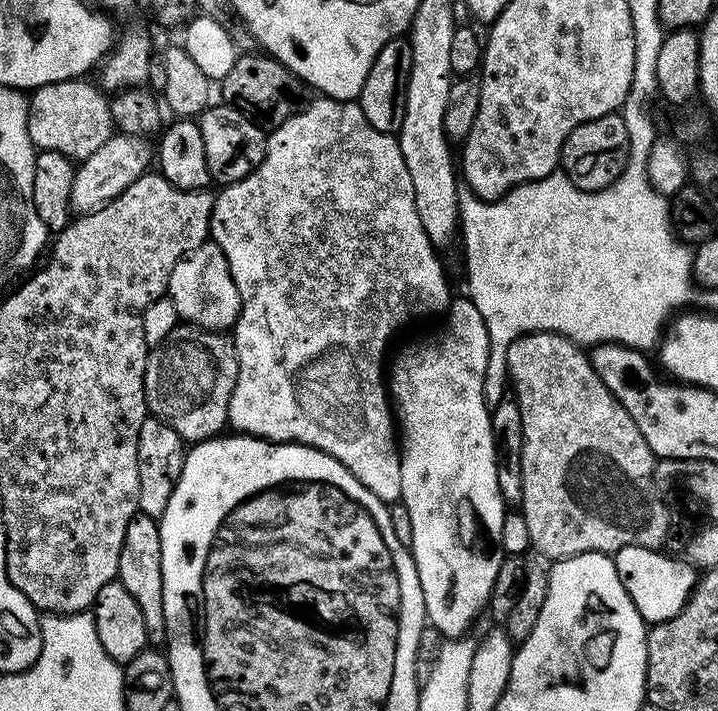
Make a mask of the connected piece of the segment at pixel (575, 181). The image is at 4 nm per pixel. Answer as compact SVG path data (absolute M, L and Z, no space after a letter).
M611 112L602 118L582 122L582 126L570 130L570 138L566 138L562 146L560 168L574 186L584 192L597 192L610 187L620 177L628 164L628 153L631 150L630 125L624 121L623 115Z

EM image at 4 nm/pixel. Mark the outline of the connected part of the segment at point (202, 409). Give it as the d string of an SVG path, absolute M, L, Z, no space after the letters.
M181 323L149 351L144 375L144 397L155 419L174 426L185 442L210 440L228 424L230 394L238 382L238 354L231 335L211 328Z

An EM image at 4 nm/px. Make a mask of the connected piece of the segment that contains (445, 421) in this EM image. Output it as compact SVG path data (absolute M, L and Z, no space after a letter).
M467 298L453 299L448 305L446 313L448 321L444 324L444 333L437 338L436 344L420 344L417 348L404 348L396 356L396 361L391 361L390 371L386 376L386 387L390 393L391 403L398 413L398 428L402 433L402 451L400 465L402 466L402 494L400 500L410 510L410 526L412 527L412 542L410 551L412 561L416 563L418 578L424 595L424 610L426 620L431 627L440 631L441 637L460 638L472 624L472 619L479 612L485 611L488 599L494 586L494 578L498 578L502 549L500 535L506 513L504 499L498 490L498 474L496 473L496 455L494 454L494 438L492 437L492 417L487 402L484 401L484 379L486 378L486 362L488 361L488 347L490 338L486 330L486 322L482 314L478 314L478 306Z

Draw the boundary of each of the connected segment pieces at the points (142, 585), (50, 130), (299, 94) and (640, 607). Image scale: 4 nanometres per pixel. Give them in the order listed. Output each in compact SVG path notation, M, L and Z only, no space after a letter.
M137 514L130 526L126 526L126 538L122 538L122 554L118 558L118 579L133 596L134 602L138 602L138 610L142 610L149 645L163 645L166 614L162 610L162 538L160 525L154 518Z
M84 78L63 80L37 88L31 93L28 101L28 133L37 149L57 152L67 160L79 162L90 158L90 154L94 154L94 150L98 150L98 146L102 146L102 142L111 138L114 134L114 125L108 105L109 97L95 83L92 85L87 84L88 82Z
M252 54L237 55L230 74L226 74L219 85L218 92L224 95L221 96L223 103L232 105L265 130L282 126L282 122L294 118L294 114L298 114L309 103L310 89L287 66L279 64L271 56L248 55Z
M626 546L614 553L614 559L618 578L622 578L622 586L626 586L626 594L630 594L638 614L649 625L674 618L682 611L692 589L698 583L697 569L691 563L683 559L675 560L674 557L667 556L664 550Z

